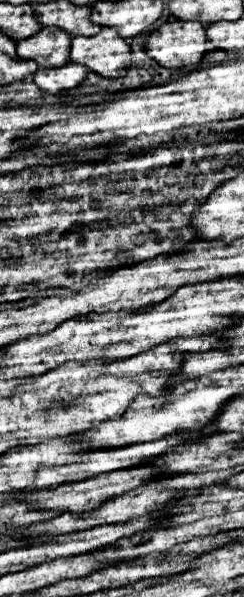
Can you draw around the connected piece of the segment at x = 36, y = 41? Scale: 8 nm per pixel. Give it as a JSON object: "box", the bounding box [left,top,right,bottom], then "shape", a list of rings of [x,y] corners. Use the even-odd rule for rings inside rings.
{"box":[17,27,71,67],"shape":[[[43,27],[33,37],[17,43],[17,57],[33,59],[39,67],[61,67],[69,61],[71,35],[61,29]]]}

